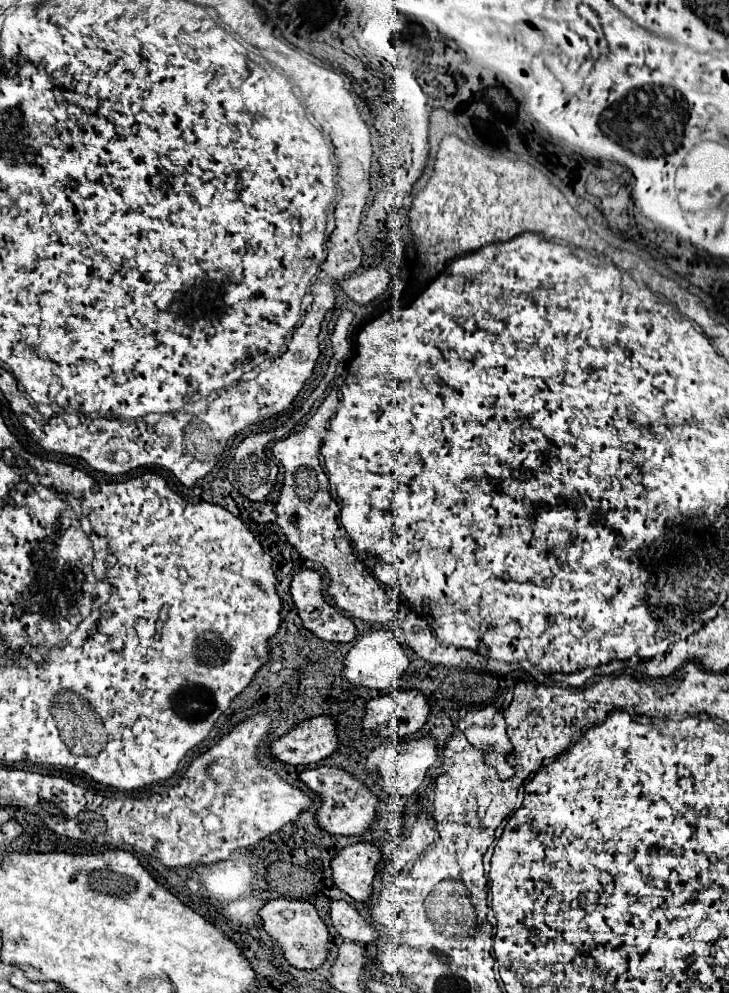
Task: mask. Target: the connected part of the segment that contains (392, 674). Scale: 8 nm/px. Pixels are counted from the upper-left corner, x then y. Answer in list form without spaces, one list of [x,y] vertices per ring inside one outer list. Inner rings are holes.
[[[373,630],[365,636],[361,636],[355,646],[349,650],[345,658],[345,668],[343,676],[355,684],[355,686],[367,686],[375,690],[387,690],[391,688],[399,678],[405,676],[409,668],[409,656],[407,650],[395,640],[395,636],[389,630]]]

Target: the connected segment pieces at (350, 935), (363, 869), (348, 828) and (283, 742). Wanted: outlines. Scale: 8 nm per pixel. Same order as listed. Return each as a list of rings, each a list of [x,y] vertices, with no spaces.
[[[333,902],[331,904],[331,922],[335,926],[335,930],[351,942],[359,942],[359,944],[367,944],[367,942],[375,942],[381,932],[369,924],[359,910],[349,904],[349,902]]]
[[[353,844],[343,848],[331,862],[333,882],[355,900],[367,902],[373,894],[373,878],[381,852],[373,844]]]
[[[319,766],[319,768],[305,768],[299,778],[321,796],[323,804],[317,808],[317,818],[319,818],[319,826],[323,830],[327,830],[329,834],[343,834],[343,836],[361,836],[365,834],[371,824],[377,820],[377,806],[379,806],[379,798],[377,794],[363,784],[359,778],[355,778],[353,774],[349,774],[343,768],[337,766]]]
[[[317,716],[301,722],[295,730],[271,744],[271,754],[293,766],[317,764],[339,748],[339,724],[331,716]]]

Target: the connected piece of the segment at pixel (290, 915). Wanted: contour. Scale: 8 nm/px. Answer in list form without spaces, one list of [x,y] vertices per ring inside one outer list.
[[[279,898],[279,900],[269,900],[261,908],[259,914],[261,914],[265,930],[283,948],[283,954],[291,966],[301,968],[301,970],[313,970],[313,968],[319,968],[321,964],[325,964],[333,938],[329,934],[327,924],[321,920],[321,916],[317,914],[313,904],[303,902],[303,900]]]

